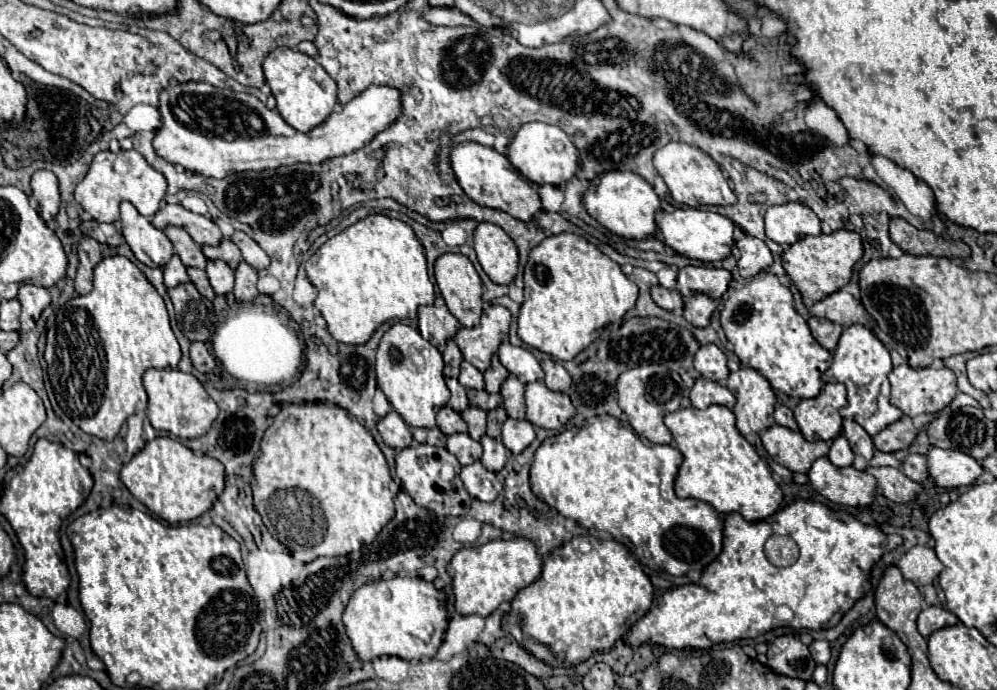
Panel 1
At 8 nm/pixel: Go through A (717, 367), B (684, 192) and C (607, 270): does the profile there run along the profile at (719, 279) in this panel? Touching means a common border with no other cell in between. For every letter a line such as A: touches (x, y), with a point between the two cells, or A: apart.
A: apart
B: apart
C: apart

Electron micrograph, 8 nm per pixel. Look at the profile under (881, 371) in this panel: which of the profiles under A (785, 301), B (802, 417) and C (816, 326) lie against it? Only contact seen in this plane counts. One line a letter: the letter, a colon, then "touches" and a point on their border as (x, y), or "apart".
A: touches (827, 368)
B: touches (846, 396)
C: touches (838, 340)

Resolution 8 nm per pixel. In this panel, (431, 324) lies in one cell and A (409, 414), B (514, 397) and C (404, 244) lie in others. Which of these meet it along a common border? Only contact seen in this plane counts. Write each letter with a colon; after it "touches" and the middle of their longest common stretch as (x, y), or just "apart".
A: touches (426, 340)
B: apart
C: touches (420, 307)

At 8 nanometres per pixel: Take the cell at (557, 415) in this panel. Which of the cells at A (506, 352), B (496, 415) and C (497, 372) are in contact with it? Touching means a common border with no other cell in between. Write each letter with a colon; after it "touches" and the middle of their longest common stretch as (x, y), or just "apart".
A: touches (534, 381)
B: apart
C: apart

